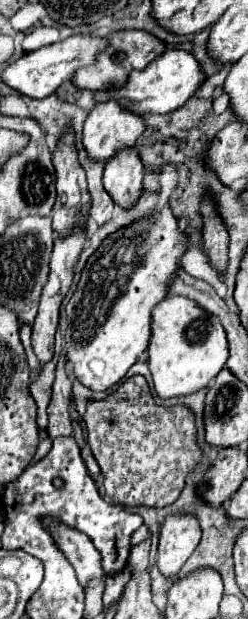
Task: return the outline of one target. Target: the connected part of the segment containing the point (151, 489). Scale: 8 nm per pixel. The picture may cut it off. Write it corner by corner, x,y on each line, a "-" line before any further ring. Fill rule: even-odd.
132,375
104,399
88,401
84,421
90,449
104,473
106,497
126,505
172,505
186,483
190,471
204,453
196,439
194,413
186,405
156,405
142,375

